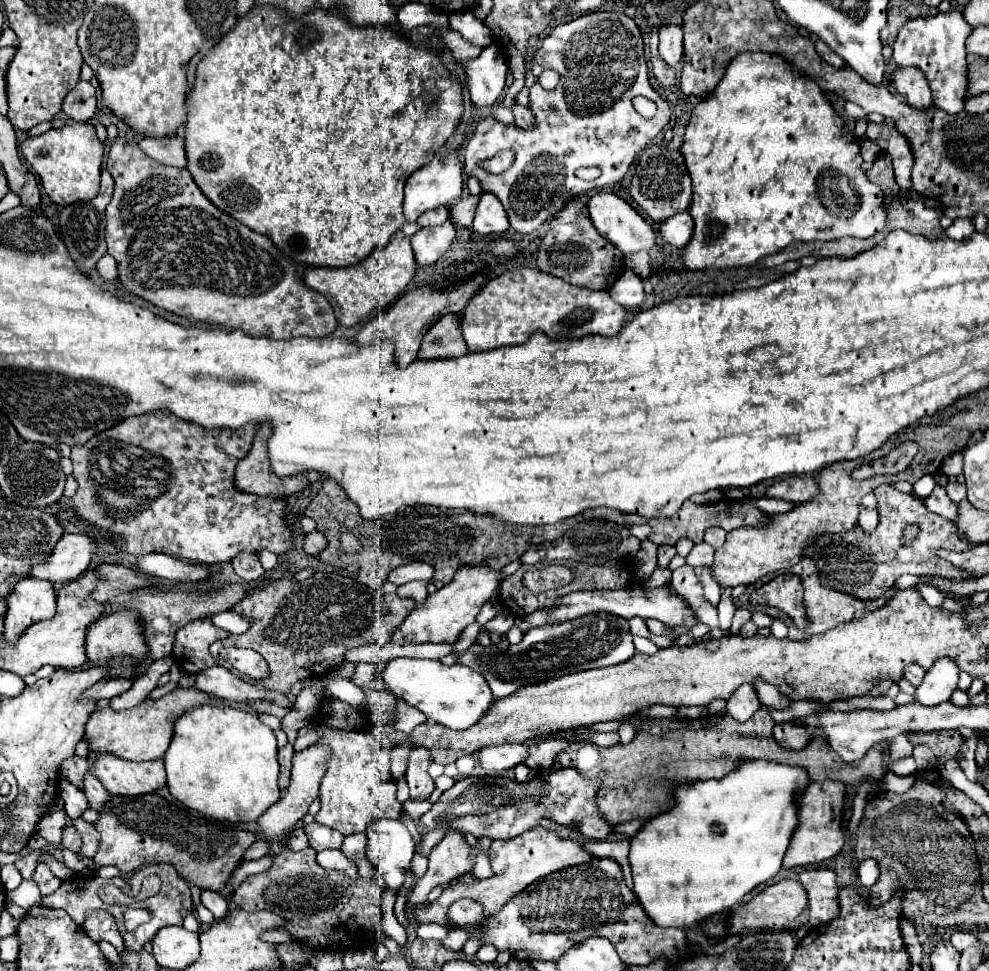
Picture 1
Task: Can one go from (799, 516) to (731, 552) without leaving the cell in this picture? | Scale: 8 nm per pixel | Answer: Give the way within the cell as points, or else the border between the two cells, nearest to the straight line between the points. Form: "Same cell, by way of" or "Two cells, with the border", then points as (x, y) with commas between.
Same cell, by way of (773, 536)

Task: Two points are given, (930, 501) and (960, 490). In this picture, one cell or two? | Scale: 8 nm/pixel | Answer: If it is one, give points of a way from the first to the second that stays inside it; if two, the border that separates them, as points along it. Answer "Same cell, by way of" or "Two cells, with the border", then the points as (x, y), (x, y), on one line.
Two cells, with the border (945, 486), (945, 490), (948, 494), (948, 497), (950, 497), (950, 499), (954, 501), (954, 503), (958, 504)

